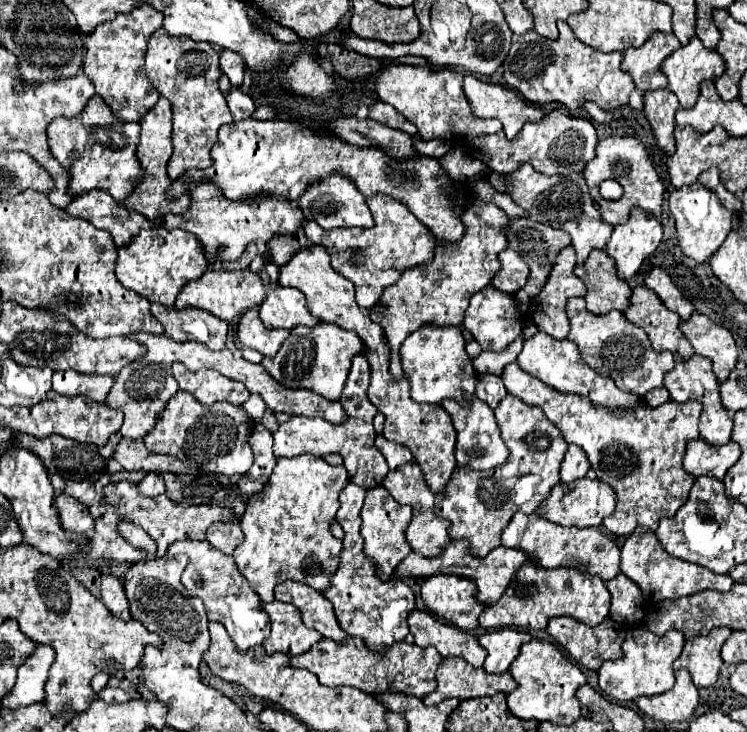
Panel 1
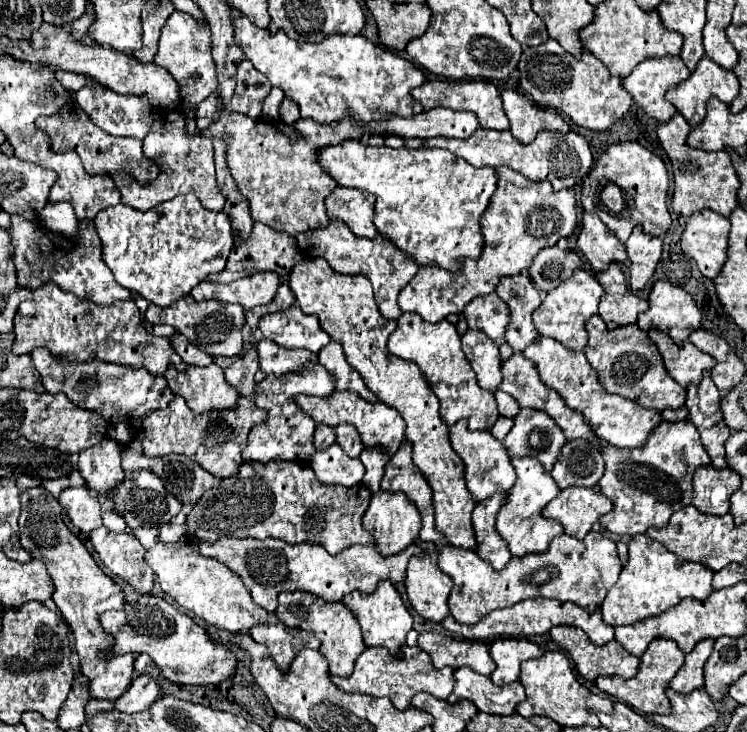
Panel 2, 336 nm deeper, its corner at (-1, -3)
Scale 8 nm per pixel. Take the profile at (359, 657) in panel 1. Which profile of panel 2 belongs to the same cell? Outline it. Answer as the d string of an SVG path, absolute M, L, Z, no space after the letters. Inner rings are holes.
M402 646L401 657L392 656L386 648L366 648L358 660L356 660L356 670L352 676L348 678L340 678L340 676L332 676L332 682L342 688L344 692L358 692L358 694L368 694L368 696L386 696L392 700L392 704L398 710L406 710L410 708L410 700L416 692L424 690L434 694L436 698L446 700L454 688L454 668L446 666L446 668L434 668L430 664L430 656L426 656L426 652L422 652L418 646L410 647Z

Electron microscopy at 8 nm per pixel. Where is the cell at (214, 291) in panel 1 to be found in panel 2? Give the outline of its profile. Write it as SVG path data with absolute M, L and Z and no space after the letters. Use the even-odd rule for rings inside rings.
M256 272L248 278L230 282L230 284L218 284L218 282L202 282L198 284L190 294L194 300L218 300L218 302L238 302L244 306L244 310L252 310L254 306L268 304L278 290L280 276L276 272Z

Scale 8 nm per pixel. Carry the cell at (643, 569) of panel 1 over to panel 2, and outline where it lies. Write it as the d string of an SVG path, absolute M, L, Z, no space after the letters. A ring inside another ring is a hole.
M638 534L628 542L628 562L602 604L602 620L610 626L626 626L648 616L658 616L684 598L706 600L712 592L712 574L704 564L684 562L650 536Z

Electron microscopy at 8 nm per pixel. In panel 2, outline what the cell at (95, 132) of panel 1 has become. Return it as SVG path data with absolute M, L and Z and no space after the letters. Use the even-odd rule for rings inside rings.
M64 106L54 116L40 116L36 126L48 134L52 152L74 150L88 174L114 174L118 170L128 172L138 182L152 182L160 174L160 166L154 160L148 160L142 152L142 142L136 138L114 138L108 132L102 132L98 126L90 124L90 118L76 106Z

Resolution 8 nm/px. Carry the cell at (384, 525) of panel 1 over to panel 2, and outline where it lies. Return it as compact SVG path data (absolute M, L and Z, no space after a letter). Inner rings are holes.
M380 490L378 494L374 494L362 522L364 528L376 538L376 546L382 556L394 556L402 552L408 544L412 544L418 538L420 532L420 512L410 500L406 500L406 496L402 496L402 492Z

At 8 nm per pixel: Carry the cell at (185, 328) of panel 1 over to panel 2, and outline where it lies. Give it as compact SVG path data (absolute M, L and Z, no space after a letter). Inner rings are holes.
M182 296L180 300L176 300L174 304L162 308L156 304L148 304L148 310L144 314L144 318L150 324L170 324L174 326L178 332L182 332L190 344L194 344L196 348L204 350L210 356L240 356L242 350L242 332L240 328L244 328L244 308L240 304L222 304L218 300L208 300L208 302L196 302L192 296Z

